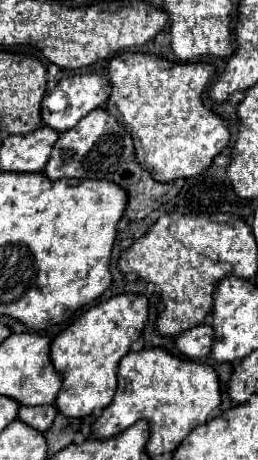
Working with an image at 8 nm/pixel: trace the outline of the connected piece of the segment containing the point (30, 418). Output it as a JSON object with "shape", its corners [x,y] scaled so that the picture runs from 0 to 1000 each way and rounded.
{"shape":[[[167,880],[167,885],[74,885],[74,898],[66,898],[66,911],[89,915],[97,924],[143,933],[151,941],[174,941],[205,911],[213,911],[221,893],[205,889],[205,880]]]}

